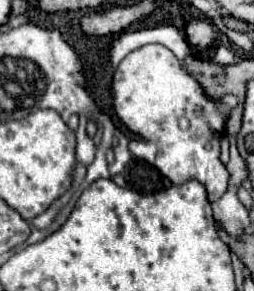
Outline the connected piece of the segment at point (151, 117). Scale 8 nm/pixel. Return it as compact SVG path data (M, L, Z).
M146 44L134 52L130 52L114 71L112 79L113 107L116 116L126 124L126 128L134 134L140 134L146 142L132 142L130 152L136 158L142 158L154 164L172 184L186 184L190 180L198 180L208 190L208 200L220 200L228 190L228 168L220 160L220 138L226 130L226 122L230 110L238 104L232 94L224 94L222 98L210 98L200 82L186 72L182 60L178 60L166 46L162 44Z

